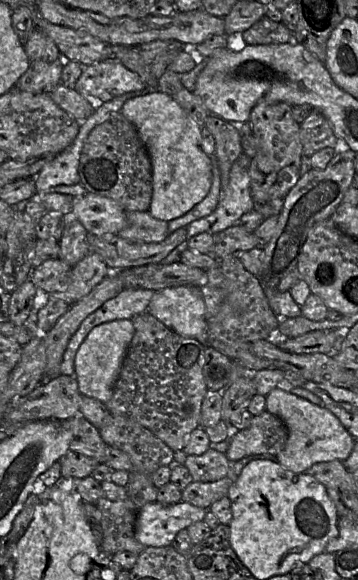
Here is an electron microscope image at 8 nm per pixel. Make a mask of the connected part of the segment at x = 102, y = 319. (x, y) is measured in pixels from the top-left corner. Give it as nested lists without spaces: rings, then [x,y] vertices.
[[[142,288],[125,289],[88,315],[67,345],[61,362],[61,374],[68,376],[75,374],[76,353],[94,327],[114,320],[132,320],[138,315],[148,313],[148,306],[155,292]]]

